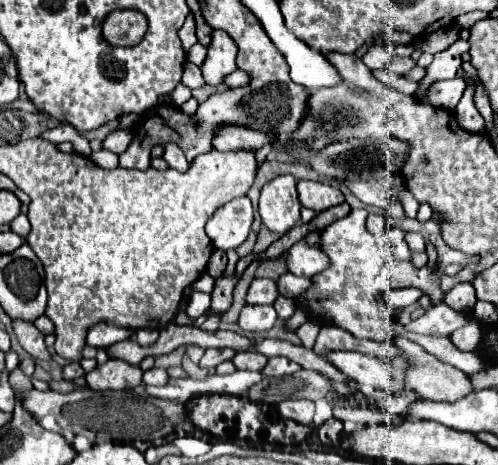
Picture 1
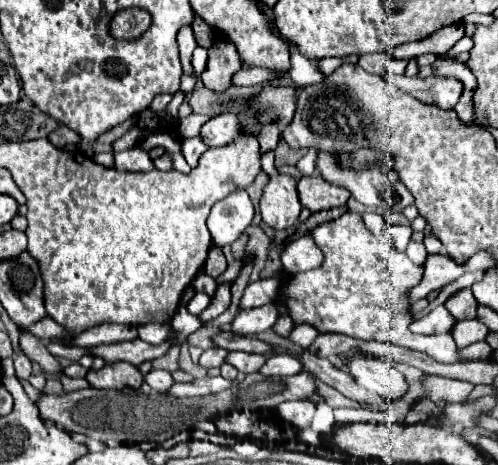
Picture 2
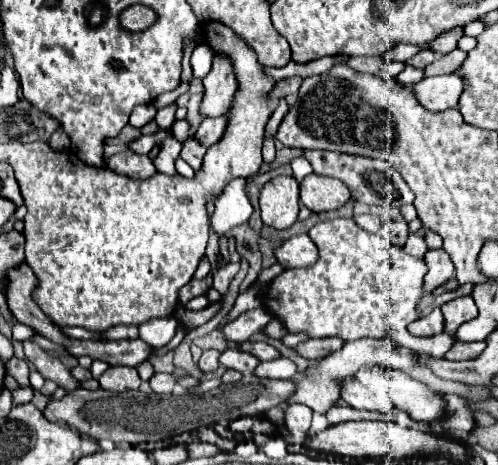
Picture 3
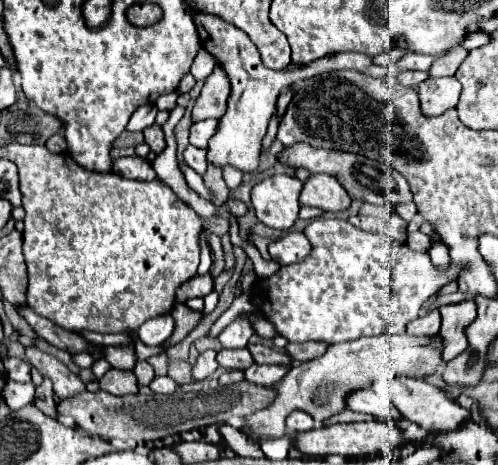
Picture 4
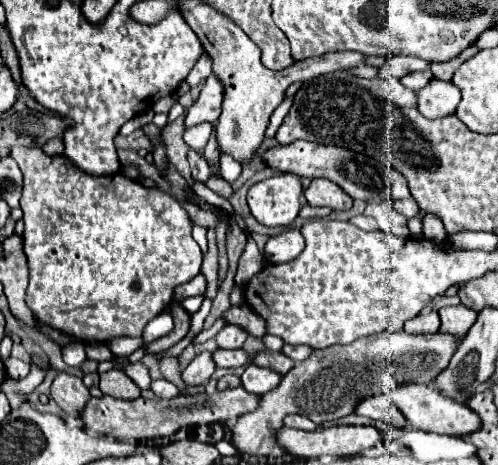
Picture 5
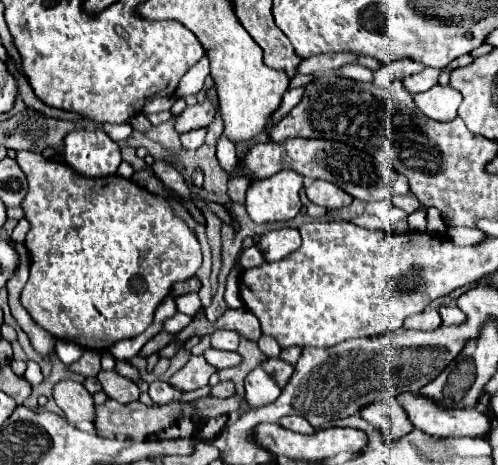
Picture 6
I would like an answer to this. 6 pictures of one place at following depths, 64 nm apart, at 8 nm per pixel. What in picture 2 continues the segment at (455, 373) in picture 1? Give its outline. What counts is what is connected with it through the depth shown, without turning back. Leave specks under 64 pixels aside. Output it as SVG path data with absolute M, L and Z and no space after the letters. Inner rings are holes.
M426 376L424 388L428 394L446 400L446 402L462 402L470 390L474 388L470 382L460 382L460 380L450 380L450 378L440 378L440 376Z

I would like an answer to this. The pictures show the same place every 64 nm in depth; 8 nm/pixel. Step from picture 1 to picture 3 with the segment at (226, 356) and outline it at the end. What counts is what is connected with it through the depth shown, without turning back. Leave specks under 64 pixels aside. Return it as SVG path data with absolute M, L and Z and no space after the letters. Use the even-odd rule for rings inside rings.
M206 350L206 352L202 354L202 358L200 358L200 362L198 362L198 368L202 370L202 374L214 372L214 370L220 366L218 356L220 356L218 350Z

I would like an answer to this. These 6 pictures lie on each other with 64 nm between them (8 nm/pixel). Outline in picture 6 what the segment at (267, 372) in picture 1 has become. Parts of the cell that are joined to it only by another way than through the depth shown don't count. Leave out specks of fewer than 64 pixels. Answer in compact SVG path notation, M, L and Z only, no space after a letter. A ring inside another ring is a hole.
M256 368L246 376L246 400L250 408L270 404L278 396L280 396L278 384L262 368Z

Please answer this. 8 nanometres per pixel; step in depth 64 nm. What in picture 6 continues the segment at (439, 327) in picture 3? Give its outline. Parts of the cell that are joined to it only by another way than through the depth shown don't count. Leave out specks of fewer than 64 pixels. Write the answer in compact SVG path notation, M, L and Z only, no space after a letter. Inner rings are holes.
M428 308L428 310L404 320L404 328L410 328L410 330L436 330L440 324L442 324L442 318L440 318L438 310L434 310L434 308Z

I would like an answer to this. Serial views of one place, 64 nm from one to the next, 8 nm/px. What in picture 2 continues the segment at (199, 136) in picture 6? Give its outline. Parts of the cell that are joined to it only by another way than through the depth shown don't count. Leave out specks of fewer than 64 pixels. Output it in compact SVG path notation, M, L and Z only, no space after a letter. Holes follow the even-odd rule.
M220 114L210 118L202 128L200 128L200 138L204 144L210 148L224 146L232 142L236 136L240 136L240 120L236 114Z

